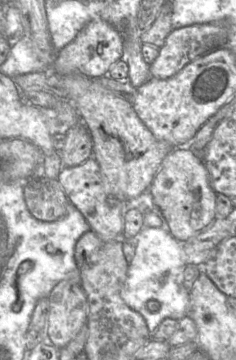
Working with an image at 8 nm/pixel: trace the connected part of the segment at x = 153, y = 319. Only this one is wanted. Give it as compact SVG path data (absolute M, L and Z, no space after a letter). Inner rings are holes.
M165 227L140 230L132 248L121 298L129 308L142 315L151 335L165 318L179 320L188 316L189 292L182 286L185 267L182 244Z

